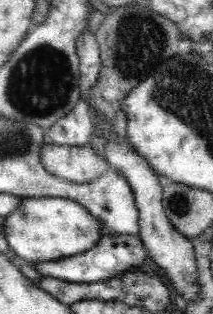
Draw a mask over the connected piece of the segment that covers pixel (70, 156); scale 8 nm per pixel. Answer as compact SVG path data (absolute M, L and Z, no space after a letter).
M46 143L41 147L41 163L46 173L75 184L92 181L110 167L88 144L70 147Z

